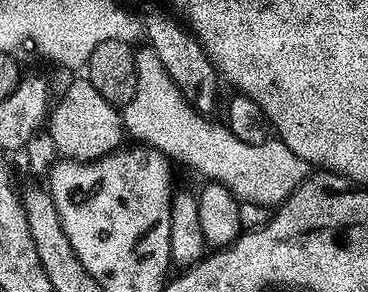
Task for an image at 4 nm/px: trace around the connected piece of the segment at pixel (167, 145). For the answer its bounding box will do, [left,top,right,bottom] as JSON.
[121,48,308,208]

